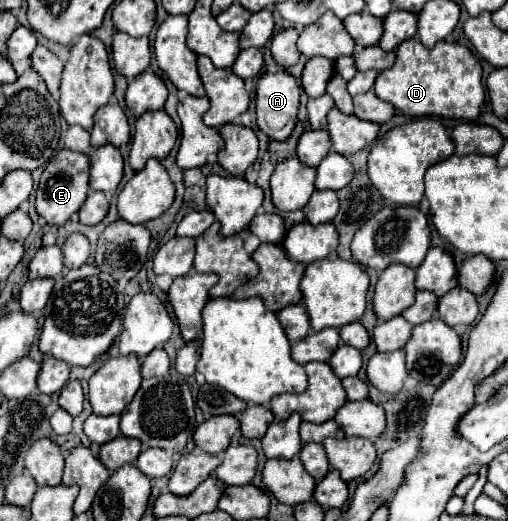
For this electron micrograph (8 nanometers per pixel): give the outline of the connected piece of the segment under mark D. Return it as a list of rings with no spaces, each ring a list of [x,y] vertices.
[[[418,37],[398,45],[396,63],[378,73],[374,93],[408,117],[448,117],[460,121],[476,121],[486,101],[482,67],[470,49],[448,41],[428,49]]]

